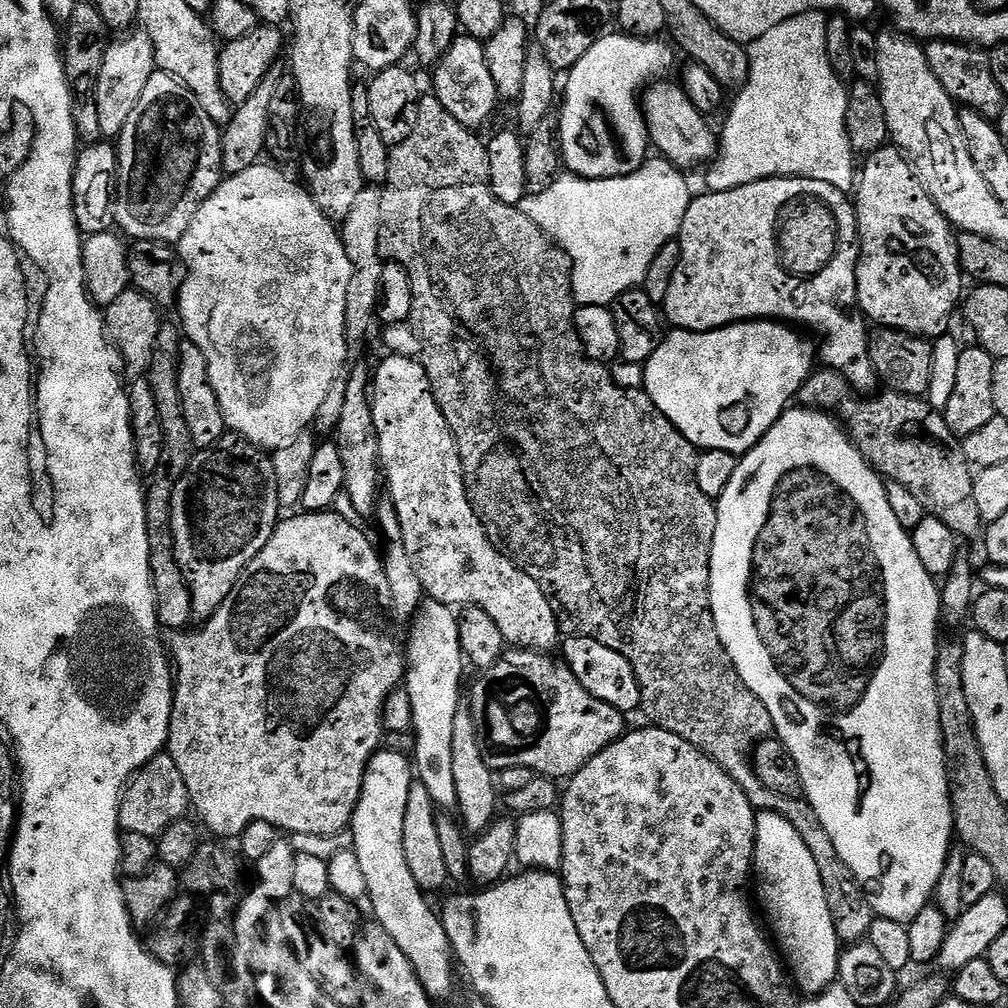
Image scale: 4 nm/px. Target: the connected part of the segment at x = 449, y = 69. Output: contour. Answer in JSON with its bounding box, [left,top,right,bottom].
[432,35,501,130]

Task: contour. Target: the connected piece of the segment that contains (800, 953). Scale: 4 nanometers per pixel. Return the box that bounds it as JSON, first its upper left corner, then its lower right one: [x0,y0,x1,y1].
[754,812,842,997]

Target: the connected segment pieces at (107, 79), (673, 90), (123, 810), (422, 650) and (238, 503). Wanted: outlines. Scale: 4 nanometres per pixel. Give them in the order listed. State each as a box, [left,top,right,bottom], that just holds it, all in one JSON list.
[[96,30,158,138],[642,82,718,170],[120,754,190,838],[406,600,466,810],[170,434,282,622]]

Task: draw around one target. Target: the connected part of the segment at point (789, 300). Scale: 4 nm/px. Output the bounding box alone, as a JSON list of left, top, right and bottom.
[662,176,878,394]

